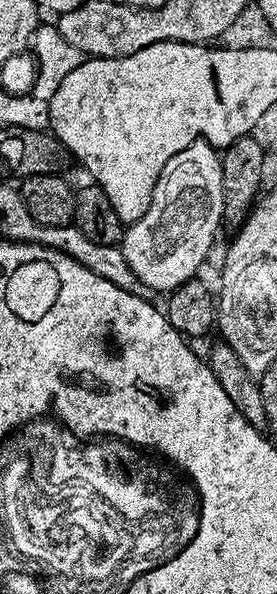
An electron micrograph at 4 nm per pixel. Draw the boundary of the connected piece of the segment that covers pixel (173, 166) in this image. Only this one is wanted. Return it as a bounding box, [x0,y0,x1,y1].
[122,140,224,294]

